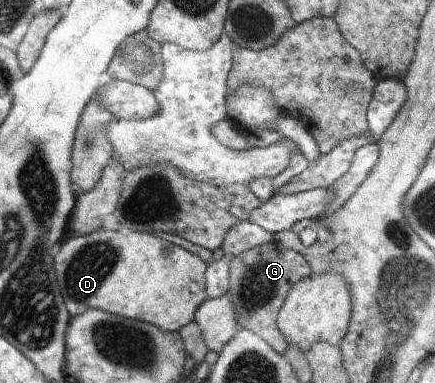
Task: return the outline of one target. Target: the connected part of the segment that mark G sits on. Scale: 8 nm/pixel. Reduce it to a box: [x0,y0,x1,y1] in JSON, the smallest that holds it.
[227,241,312,356]

